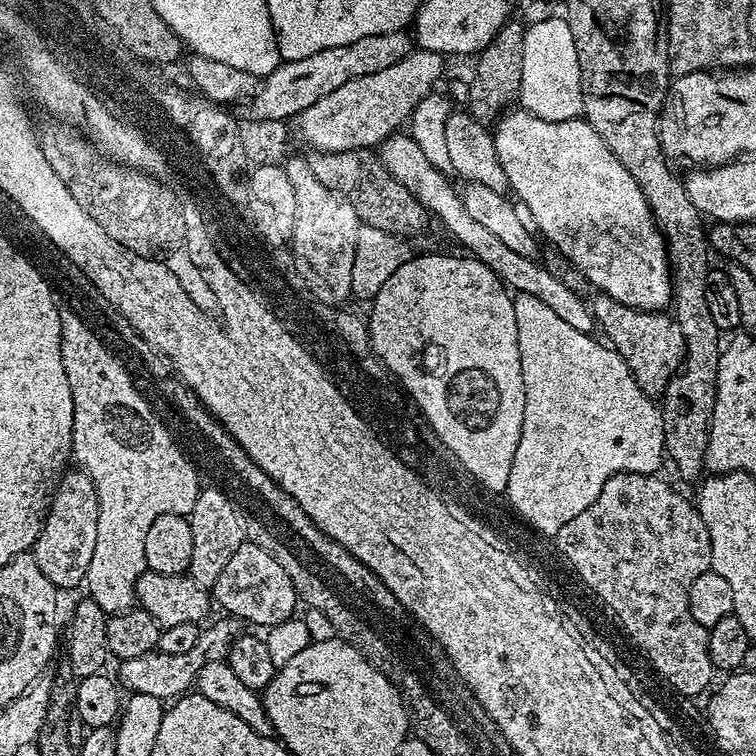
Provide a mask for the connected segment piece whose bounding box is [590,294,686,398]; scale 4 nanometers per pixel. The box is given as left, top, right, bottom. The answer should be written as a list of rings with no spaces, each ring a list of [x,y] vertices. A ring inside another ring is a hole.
[[[603,294],[593,297],[590,300],[592,319],[608,335],[607,343],[624,359],[646,395],[659,397],[684,363],[684,335],[675,319],[664,310],[643,312]]]

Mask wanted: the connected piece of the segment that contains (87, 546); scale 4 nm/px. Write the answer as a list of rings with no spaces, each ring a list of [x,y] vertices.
[[[74,468],[67,471],[57,481],[55,492],[51,495],[48,514],[43,520],[43,528],[32,547],[32,555],[39,570],[58,590],[74,588],[87,579],[90,561],[94,556],[98,536],[98,498],[97,490],[87,472]]]

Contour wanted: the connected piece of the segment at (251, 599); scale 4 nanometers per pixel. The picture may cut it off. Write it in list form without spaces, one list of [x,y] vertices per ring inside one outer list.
[[[246,542],[234,550],[234,558],[226,562],[226,570],[218,576],[218,582],[211,585],[211,595],[225,608],[229,617],[237,621],[249,620],[252,624],[271,626],[286,622],[297,615],[298,595],[281,557],[273,554],[262,544]]]

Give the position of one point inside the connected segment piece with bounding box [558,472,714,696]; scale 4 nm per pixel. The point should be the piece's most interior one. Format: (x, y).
(640, 544)

